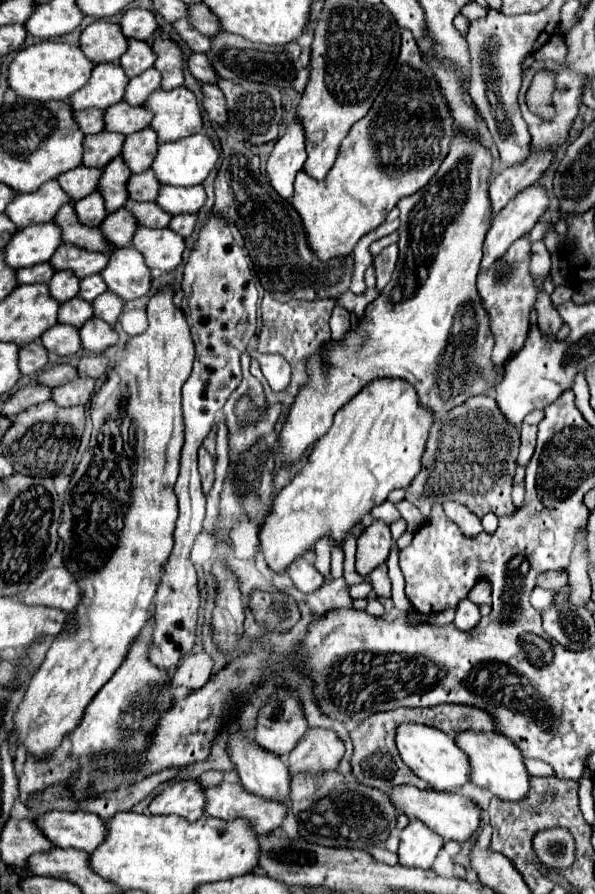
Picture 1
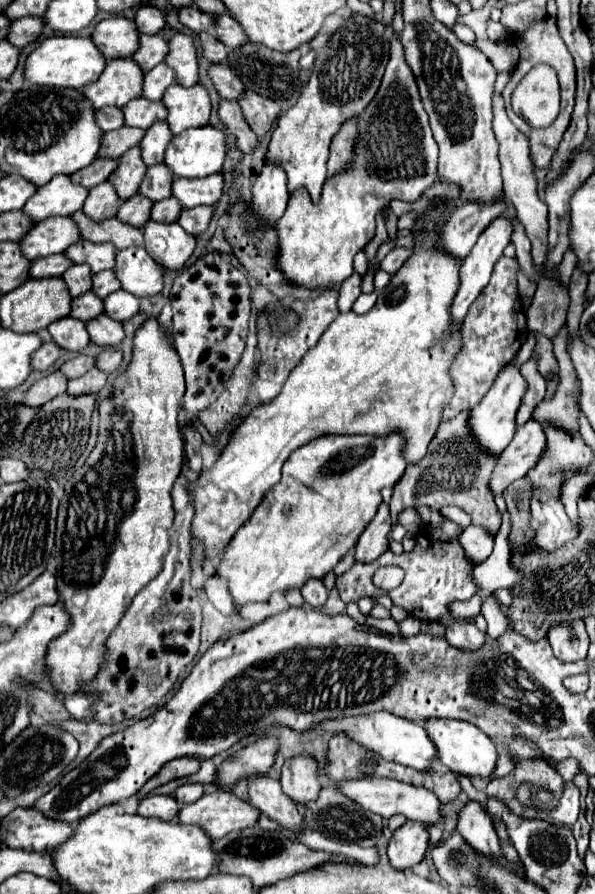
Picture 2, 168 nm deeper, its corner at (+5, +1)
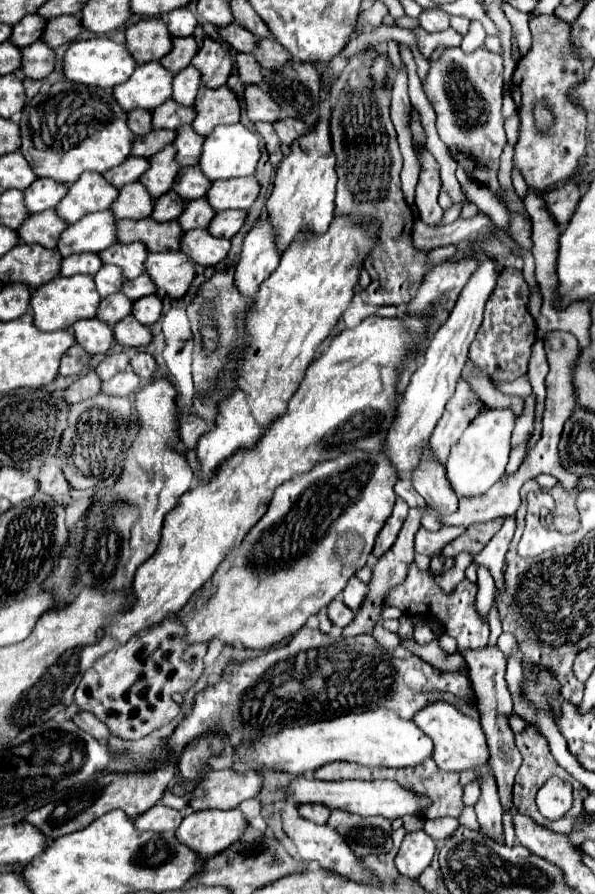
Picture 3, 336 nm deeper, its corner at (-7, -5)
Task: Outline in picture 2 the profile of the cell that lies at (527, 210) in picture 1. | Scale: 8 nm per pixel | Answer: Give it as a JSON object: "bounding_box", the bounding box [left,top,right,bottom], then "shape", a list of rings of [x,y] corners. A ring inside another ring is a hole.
{"bounding_box":[450,217,512,325],"shape":[[[498,217],[490,223],[488,229],[484,229],[484,233],[480,235],[478,243],[474,245],[474,249],[470,251],[470,255],[462,261],[460,265],[460,287],[456,291],[456,297],[452,301],[452,307],[450,307],[450,315],[452,315],[452,321],[454,325],[460,325],[468,313],[468,307],[472,305],[472,301],[480,295],[480,291],[488,285],[490,281],[490,275],[492,275],[492,269],[494,269],[494,263],[502,257],[502,251],[504,247],[510,243],[510,235],[512,235],[512,223],[504,217]]]}

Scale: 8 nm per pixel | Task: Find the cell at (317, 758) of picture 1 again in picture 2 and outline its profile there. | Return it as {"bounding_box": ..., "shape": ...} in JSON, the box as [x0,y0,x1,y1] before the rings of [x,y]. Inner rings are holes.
{"bounding_box":[282,755,320,807],"shape":[[[308,755],[292,757],[282,767],[282,791],[300,807],[318,799],[320,781],[318,781],[318,763]]]}

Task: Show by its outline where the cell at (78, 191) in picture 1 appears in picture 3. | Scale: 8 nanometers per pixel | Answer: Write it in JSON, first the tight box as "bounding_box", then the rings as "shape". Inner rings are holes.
{"bounding_box":[102,157,148,189],"shape":[[[128,157],[124,163],[120,163],[116,169],[108,169],[108,173],[102,173],[102,177],[114,185],[116,189],[124,187],[126,183],[138,181],[138,177],[148,169],[148,161],[144,161],[142,157]]]}

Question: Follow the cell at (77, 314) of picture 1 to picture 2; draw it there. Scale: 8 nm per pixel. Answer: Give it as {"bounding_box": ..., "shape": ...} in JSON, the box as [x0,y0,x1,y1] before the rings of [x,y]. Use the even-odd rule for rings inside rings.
{"bounding_box":[70,291,104,321],"shape":[[[92,291],[72,299],[72,313],[70,313],[72,317],[76,317],[80,321],[90,321],[90,319],[98,317],[100,313],[104,313],[104,303]]]}

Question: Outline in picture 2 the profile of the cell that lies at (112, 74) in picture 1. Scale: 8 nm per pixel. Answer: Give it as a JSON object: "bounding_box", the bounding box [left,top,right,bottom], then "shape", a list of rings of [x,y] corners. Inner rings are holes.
{"bounding_box":[82,59,144,109],"shape":[[[110,59],[104,73],[100,75],[98,81],[86,85],[82,89],[82,93],[92,101],[92,105],[96,109],[100,107],[108,107],[108,105],[114,105],[114,107],[124,107],[128,101],[136,99],[142,95],[142,83],[144,83],[144,71],[140,69],[140,65],[134,61],[134,59]]]}

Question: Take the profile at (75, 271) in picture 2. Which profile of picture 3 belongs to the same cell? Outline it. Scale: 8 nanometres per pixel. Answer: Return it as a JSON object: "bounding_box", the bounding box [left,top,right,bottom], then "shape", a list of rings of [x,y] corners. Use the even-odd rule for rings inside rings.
{"bounding_box":[94,265,124,299],"shape":[[[102,265],[102,269],[94,275],[94,283],[96,283],[96,291],[104,299],[104,297],[120,291],[124,277],[122,277],[120,269],[116,269],[116,265]]]}

